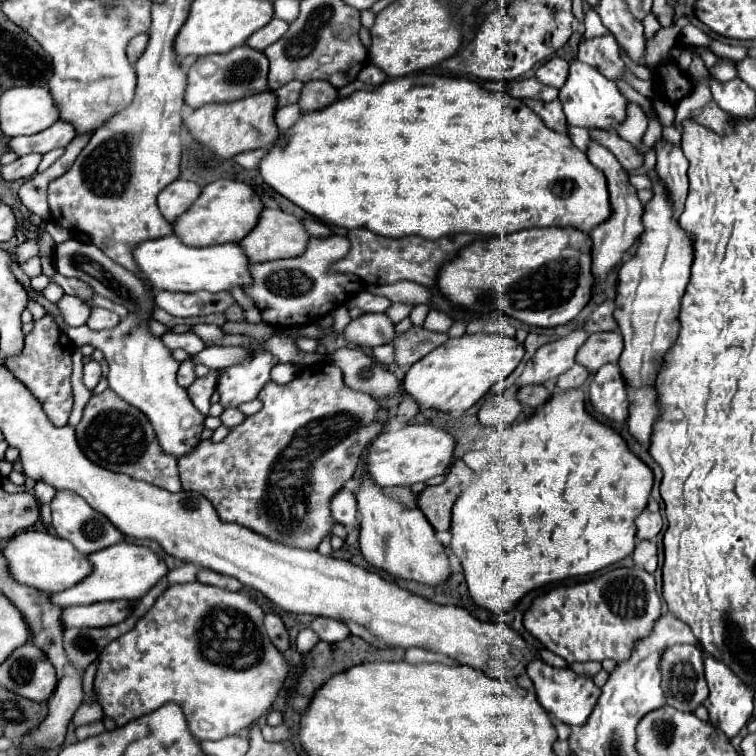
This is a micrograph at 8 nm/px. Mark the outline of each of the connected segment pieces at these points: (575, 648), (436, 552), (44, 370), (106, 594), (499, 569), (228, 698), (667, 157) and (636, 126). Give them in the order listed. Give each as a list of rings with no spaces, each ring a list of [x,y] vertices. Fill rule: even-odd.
[[[631,567],[631,569],[613,569],[603,573],[601,577],[573,585],[563,585],[545,595],[539,595],[525,613],[523,623],[533,637],[537,637],[549,651],[563,657],[567,663],[603,661],[603,659],[615,659],[619,663],[627,659],[627,655],[631,655],[635,639],[641,639],[641,635],[651,633],[651,627],[659,615],[661,615],[661,599],[655,593],[653,575],[649,575],[639,567]]]
[[[365,475],[357,491],[359,507],[359,545],[365,561],[397,579],[417,581],[437,587],[451,575],[445,547],[435,539],[435,531],[417,507],[417,495],[407,487],[375,487]]]
[[[45,315],[39,321],[33,321],[33,331],[25,335],[23,349],[17,355],[5,359],[7,369],[41,401],[47,417],[57,427],[67,425],[67,419],[73,409],[73,389],[71,389],[71,353],[73,353],[73,349],[75,349],[75,345],[67,337],[67,333],[63,333],[57,327],[53,317]]]
[[[121,541],[107,549],[95,551],[89,555],[89,559],[93,561],[93,573],[75,587],[55,593],[53,603],[61,607],[69,607],[69,605],[89,605],[99,601],[115,601],[115,599],[137,601],[169,573],[165,559],[161,559],[149,547],[137,545],[133,541]]]
[[[571,389],[563,395],[555,395],[543,407],[539,407],[533,417],[519,421],[519,423],[513,423],[505,431],[495,429],[493,433],[495,433],[495,437],[491,441],[491,447],[499,447],[499,449],[497,449],[493,461],[483,471],[479,471],[479,475],[471,481],[471,485],[457,499],[457,503],[453,507],[451,529],[449,529],[451,535],[453,535],[451,537],[451,551],[459,557],[463,571],[465,571],[467,585],[469,585],[469,593],[481,609],[487,609],[495,615],[509,613],[533,589],[539,589],[547,583],[571,579],[571,577],[593,575],[593,573],[597,573],[605,567],[615,565],[617,561],[621,561],[621,559],[625,559],[627,555],[633,553],[633,547],[635,547],[635,525],[633,525],[633,521],[647,507],[647,499],[649,499],[649,493],[651,493],[651,487],[653,487],[653,473],[643,461],[639,461],[629,451],[627,443],[621,439],[619,433],[615,433],[611,427],[607,427],[607,425],[595,421],[591,415],[587,415],[581,391]]]
[[[195,581],[195,583],[185,583],[185,585],[169,587],[155,601],[155,605],[141,619],[137,619],[137,623],[135,623],[135,627],[131,631],[127,631],[119,639],[111,641],[101,651],[101,655],[97,659],[97,673],[95,673],[95,681],[93,681],[93,691],[97,695],[99,705],[103,707],[105,715],[111,717],[119,727],[129,723],[129,721],[133,721],[133,719],[137,719],[139,715],[147,715],[147,713],[163,707],[165,703],[173,701],[173,703],[177,703],[183,709],[183,713],[187,717],[187,723],[189,723],[189,731],[191,731],[191,735],[197,741],[217,741],[217,739],[235,735],[241,729],[253,725],[271,707],[271,703],[275,701],[275,697],[277,697],[277,693],[281,689],[281,683],[287,677],[287,671],[289,671],[287,661],[283,659],[283,655],[275,649],[271,639],[267,639],[267,633],[263,631],[263,611],[261,611],[261,607],[251,597],[247,597],[243,593],[231,593],[227,589],[219,589],[219,587],[211,587],[211,585],[203,585],[203,583]]]
[[[663,137],[655,143],[655,153],[657,153],[657,165],[655,171],[661,177],[661,181],[667,185],[669,195],[675,201],[675,217],[681,215],[685,197],[687,197],[687,167],[689,161],[683,155],[681,147],[667,143]]]
[[[629,103],[623,123],[615,125],[615,133],[621,139],[625,139],[627,143],[631,143],[635,149],[639,147],[639,151],[643,151],[643,155],[645,155],[649,151],[649,147],[645,147],[641,139],[643,139],[643,135],[647,131],[647,123],[649,123],[649,117],[645,115],[645,111],[639,105]]]

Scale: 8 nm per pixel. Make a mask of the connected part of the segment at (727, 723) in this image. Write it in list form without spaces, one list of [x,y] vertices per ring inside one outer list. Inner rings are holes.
[[[703,653],[703,665],[705,665],[705,677],[709,683],[709,691],[711,691],[709,699],[705,701],[711,723],[719,727],[727,737],[735,737],[753,713],[753,689],[743,679],[739,679],[723,661],[707,653]]]

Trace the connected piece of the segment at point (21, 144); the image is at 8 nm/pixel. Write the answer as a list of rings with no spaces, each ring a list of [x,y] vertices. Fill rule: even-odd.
[[[57,121],[49,129],[37,133],[37,135],[9,139],[7,147],[9,147],[9,151],[17,153],[17,157],[27,155],[27,153],[45,155],[47,151],[51,151],[55,147],[67,147],[73,137],[75,137],[75,131],[71,131],[71,127],[67,127],[67,123]]]

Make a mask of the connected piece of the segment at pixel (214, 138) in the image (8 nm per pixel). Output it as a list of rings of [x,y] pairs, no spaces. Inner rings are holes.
[[[263,91],[229,103],[207,103],[205,107],[195,109],[185,119],[185,127],[189,129],[193,139],[215,151],[219,159],[231,159],[233,155],[249,149],[269,147],[269,143],[279,137],[279,129],[275,125],[275,111],[277,95],[273,91]]]

